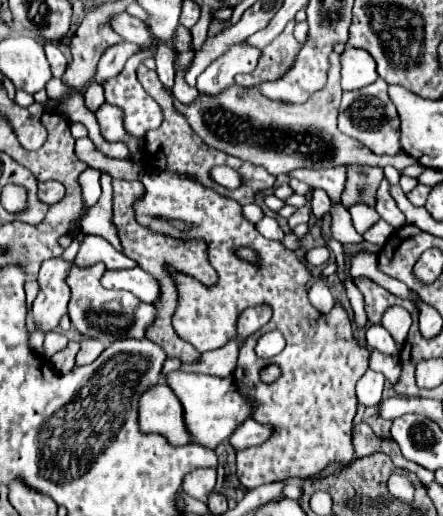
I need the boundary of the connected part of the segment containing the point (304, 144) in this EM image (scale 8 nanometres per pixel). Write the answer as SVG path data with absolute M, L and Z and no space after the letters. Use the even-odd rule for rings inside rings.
M332 54L332 68L328 72L328 84L316 92L312 100L302 106L276 104L276 100L262 98L256 90L244 90L234 84L224 96L198 96L190 106L174 100L178 112L186 116L192 130L212 148L218 148L230 156L252 162L266 168L274 176L282 176L296 168L330 168L330 166L380 166L380 154L370 152L358 140L342 134L336 126L338 108L342 100L340 88L340 62ZM288 160L288 170L286 168ZM292 162L292 166L290 166Z

